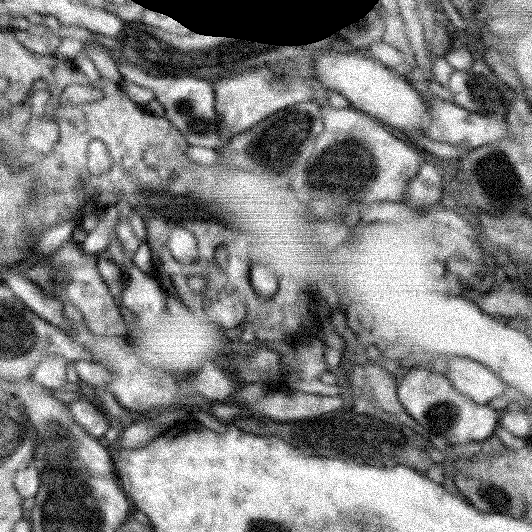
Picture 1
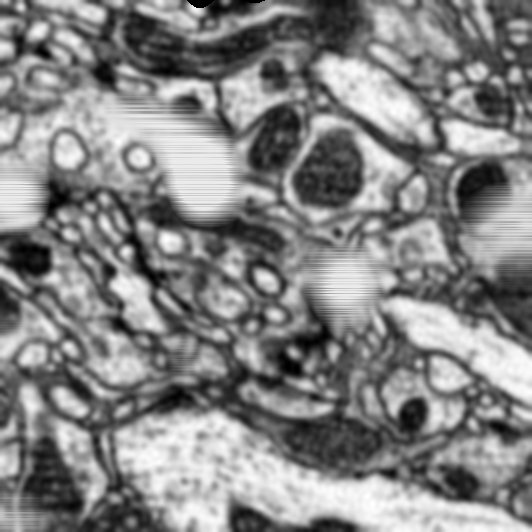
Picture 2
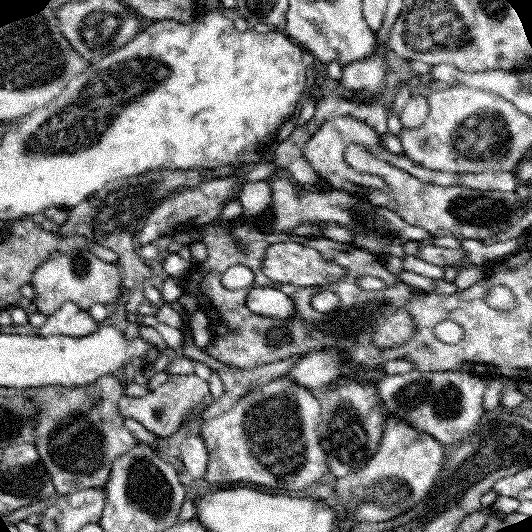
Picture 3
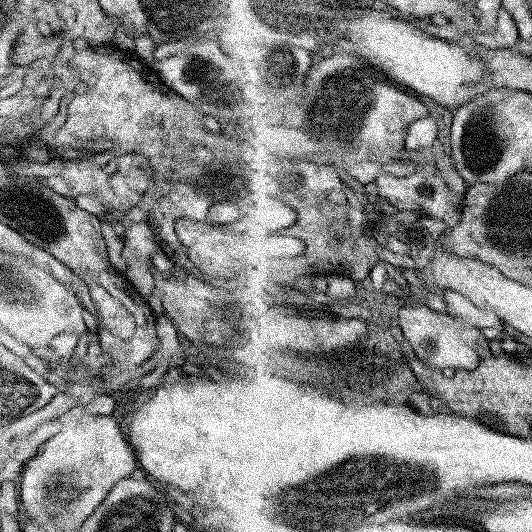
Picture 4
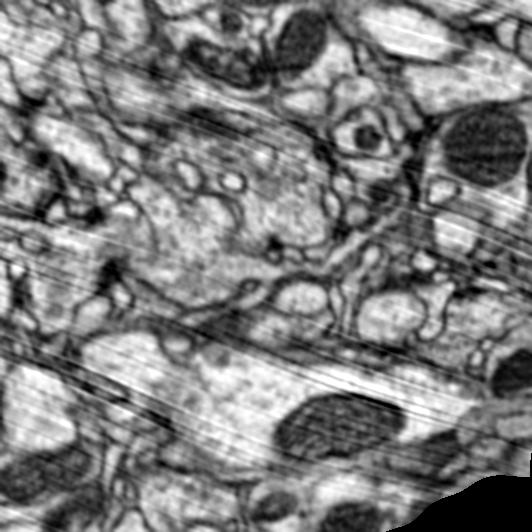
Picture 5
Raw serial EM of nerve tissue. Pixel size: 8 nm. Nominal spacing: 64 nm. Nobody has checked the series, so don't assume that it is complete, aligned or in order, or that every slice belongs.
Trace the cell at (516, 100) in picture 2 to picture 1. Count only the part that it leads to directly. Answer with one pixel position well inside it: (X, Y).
(499, 180)

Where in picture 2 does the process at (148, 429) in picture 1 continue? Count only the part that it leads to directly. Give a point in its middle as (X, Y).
(125, 408)

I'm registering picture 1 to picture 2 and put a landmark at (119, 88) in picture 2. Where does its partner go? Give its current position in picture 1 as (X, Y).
(133, 95)

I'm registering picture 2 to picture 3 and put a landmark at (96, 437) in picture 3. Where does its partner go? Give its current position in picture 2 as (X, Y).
(498, 269)

